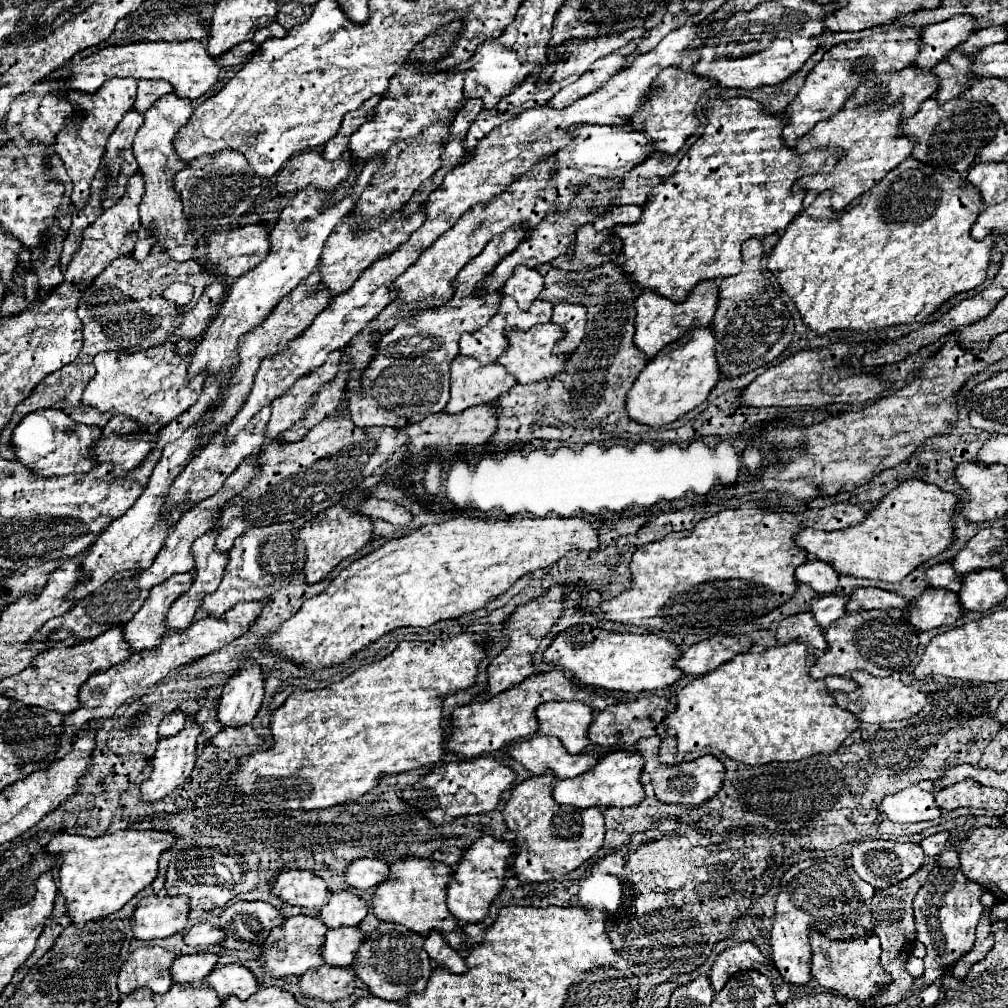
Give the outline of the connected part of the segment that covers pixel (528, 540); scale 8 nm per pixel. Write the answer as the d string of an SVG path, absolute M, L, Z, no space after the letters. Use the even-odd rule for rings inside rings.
M458 516L442 524L422 526L416 532L390 540L378 550L354 560L328 584L328 588L308 598L302 608L282 622L280 630L268 640L272 652L282 652L304 666L332 666L348 660L382 634L400 626L428 628L434 622L458 618L472 610L484 608L492 598L506 592L520 576L546 568L570 550L596 550L598 528L586 518L512 518L480 520Z

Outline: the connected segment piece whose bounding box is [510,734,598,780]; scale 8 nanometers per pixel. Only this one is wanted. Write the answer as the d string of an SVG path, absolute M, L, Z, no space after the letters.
M542 734L516 742L510 750L510 756L522 762L524 768L532 774L544 774L550 770L558 780L584 774L598 762L598 754L568 754L556 736Z

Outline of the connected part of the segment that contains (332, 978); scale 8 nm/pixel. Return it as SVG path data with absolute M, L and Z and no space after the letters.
M322 964L300 976L300 992L310 1000L334 1002L346 998L358 986L358 978L352 968L334 968Z

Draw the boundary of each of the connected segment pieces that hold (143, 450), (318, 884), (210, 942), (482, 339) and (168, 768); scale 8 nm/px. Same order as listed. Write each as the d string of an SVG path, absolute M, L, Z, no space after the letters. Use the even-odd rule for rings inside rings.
M114 416L108 420L106 426L102 426L102 436L92 444L90 454L96 460L96 464L112 464L114 474L118 478L126 476L132 468L136 468L146 454L150 452L150 444L144 440L120 440L116 438L118 434L126 434L130 430L136 430L136 422L124 418L124 416Z
M280 870L272 874L268 886L282 902L312 910L320 910L330 898L324 880L308 870Z
M200 922L194 924L186 934L184 934L184 942L196 950L206 950L218 942L224 940L224 930L216 928L214 924L208 922Z
M504 296L500 306L498 306L498 312L488 320L486 326L478 328L472 334L462 334L460 336L460 354L476 358L480 364L492 364L508 348L508 330L530 330L532 326L538 326L542 322L550 322L552 308L554 306L550 302L536 300L536 302L532 302L532 306L528 310L520 310L512 298Z
M186 716L186 726L184 730L180 730L174 736L168 738L160 738L156 754L154 754L154 762L152 762L152 774L148 780L142 782L142 798L152 802L152 800L160 800L166 794L170 794L178 784L182 784L196 762L196 738L202 732L202 726L194 720L194 716Z

